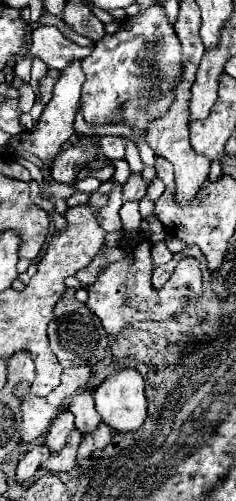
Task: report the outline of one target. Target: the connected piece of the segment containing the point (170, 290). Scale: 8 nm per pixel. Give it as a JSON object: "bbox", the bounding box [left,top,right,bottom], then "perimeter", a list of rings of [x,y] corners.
{"bbox":[85,234,201,334],"perimeter":[[[143,234],[135,236],[123,236],[119,242],[119,248],[125,252],[125,258],[119,262],[107,264],[99,274],[97,280],[87,288],[89,300],[85,302],[87,308],[103,322],[103,328],[107,334],[119,334],[127,324],[145,321],[167,321],[177,314],[179,308],[191,304],[197,296],[201,296],[201,270],[199,262],[195,258],[181,258],[175,266],[171,278],[161,286],[159,290],[151,284],[153,274],[153,260],[151,260],[151,240]]]}

